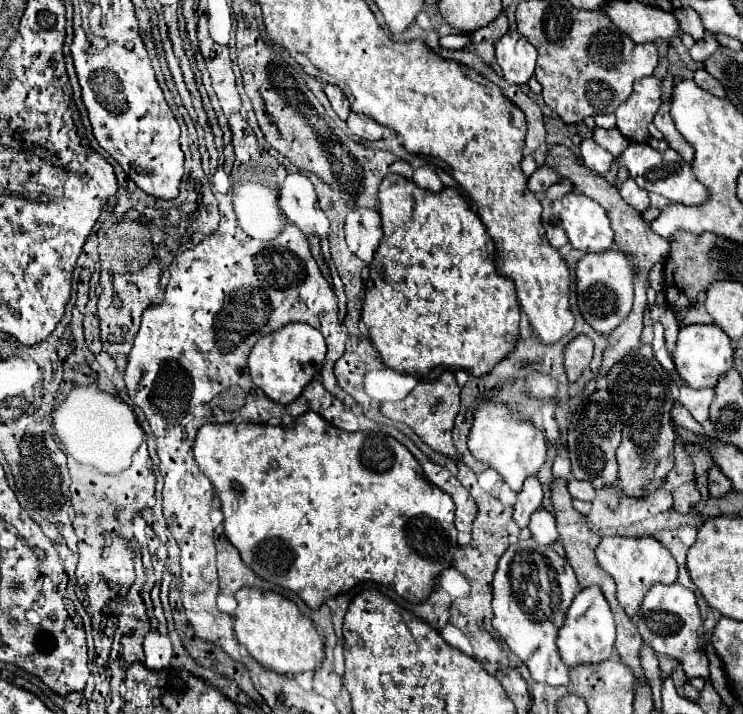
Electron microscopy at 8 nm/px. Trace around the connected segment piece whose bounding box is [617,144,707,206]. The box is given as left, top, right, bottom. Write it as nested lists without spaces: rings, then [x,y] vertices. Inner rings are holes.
[[[631,144],[617,158],[617,164],[629,168],[629,174],[637,182],[639,188],[645,188],[647,192],[661,194],[671,202],[681,202],[681,204],[687,204],[687,206],[695,206],[695,204],[705,202],[705,198],[707,198],[707,190],[705,190],[705,186],[701,186],[701,182],[697,182],[693,178],[691,166],[681,162],[681,156],[673,150],[657,152],[649,144]]]

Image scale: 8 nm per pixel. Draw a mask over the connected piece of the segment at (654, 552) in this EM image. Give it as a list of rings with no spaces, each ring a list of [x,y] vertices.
[[[639,536],[639,538],[603,538],[599,546],[595,548],[595,556],[599,566],[613,576],[617,584],[617,600],[627,612],[627,616],[635,616],[643,596],[655,582],[665,582],[673,584],[677,580],[677,562],[669,554],[669,550],[653,536]]]

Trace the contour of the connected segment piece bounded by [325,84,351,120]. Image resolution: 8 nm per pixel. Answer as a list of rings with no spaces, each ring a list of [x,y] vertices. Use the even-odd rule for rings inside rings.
[[[325,86],[325,94],[327,94],[327,98],[329,98],[329,102],[331,102],[331,108],[335,110],[335,114],[341,118],[341,120],[347,120],[347,116],[349,116],[349,100],[341,94],[341,90],[337,90],[337,86]]]

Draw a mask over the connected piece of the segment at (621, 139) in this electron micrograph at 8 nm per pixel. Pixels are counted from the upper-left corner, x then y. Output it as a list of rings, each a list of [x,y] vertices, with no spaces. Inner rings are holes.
[[[595,128],[593,132],[593,138],[599,146],[603,146],[607,152],[611,152],[613,156],[619,156],[621,150],[625,150],[629,146],[629,140],[617,130],[617,128],[611,128],[611,130],[603,130],[603,128]]]

